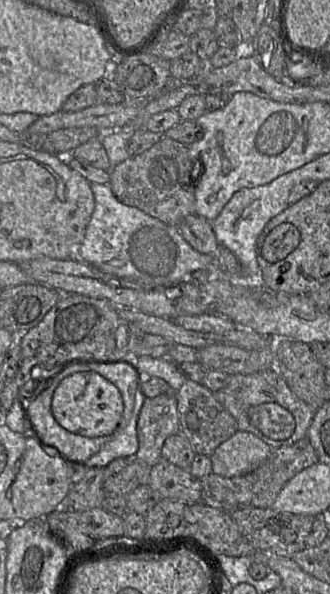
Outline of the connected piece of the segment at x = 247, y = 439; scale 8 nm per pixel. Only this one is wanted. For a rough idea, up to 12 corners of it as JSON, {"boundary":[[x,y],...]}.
{"boundary":[[236,431],[210,455],[212,473],[248,474],[270,449]]}

